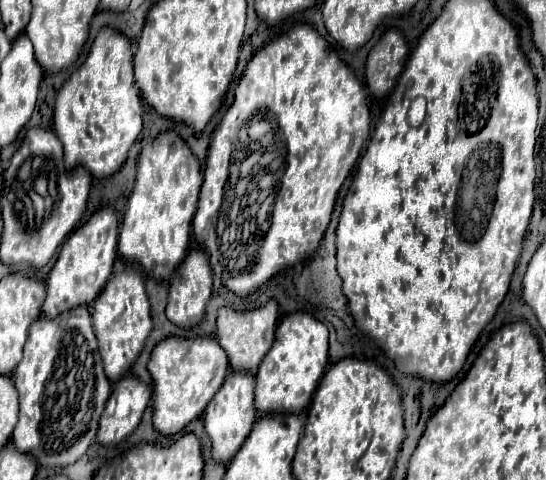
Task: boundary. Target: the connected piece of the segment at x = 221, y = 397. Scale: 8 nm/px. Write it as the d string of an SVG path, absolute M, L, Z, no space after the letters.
M231 372L225 378L219 392L209 402L207 410L203 412L205 432L209 434L209 440L211 440L211 454L213 454L213 460L219 464L229 464L235 458L235 454L243 446L245 438L249 436L249 432L257 420L257 414L253 408L253 382L255 382L255 378L251 374Z

